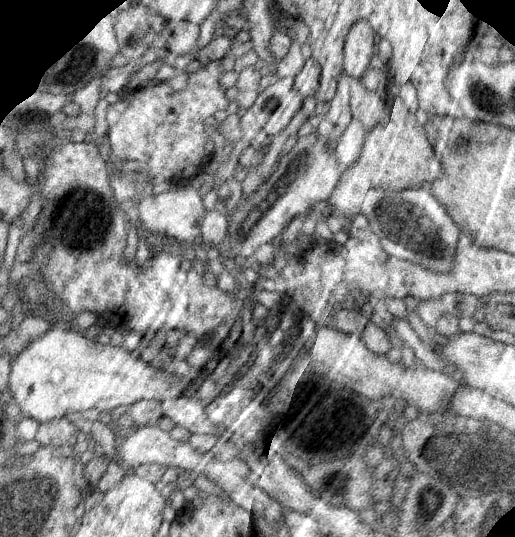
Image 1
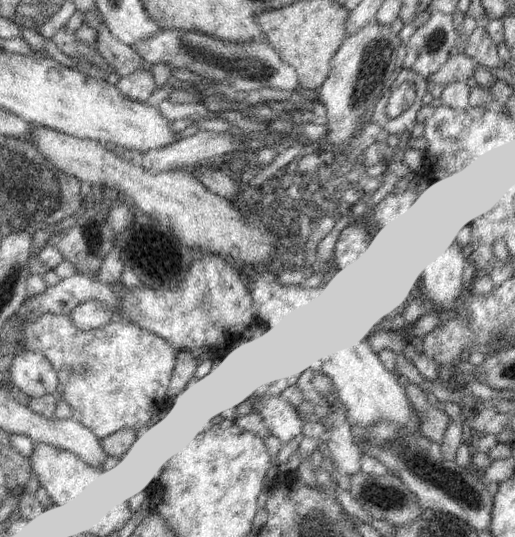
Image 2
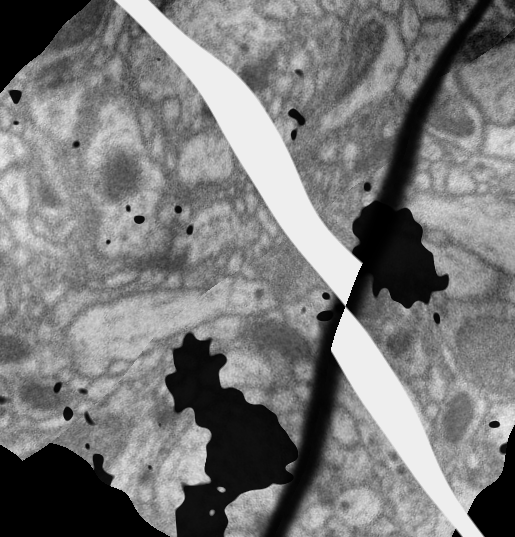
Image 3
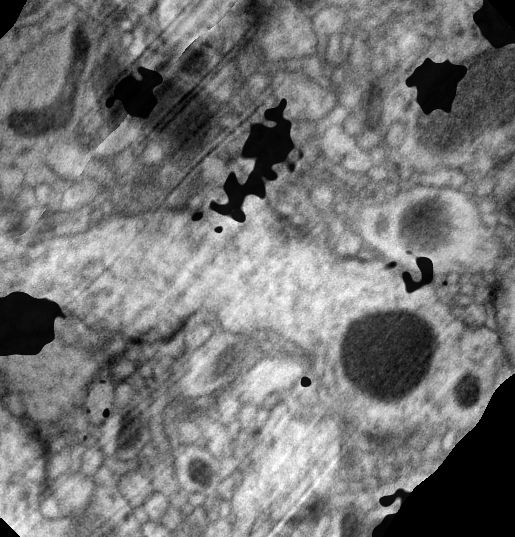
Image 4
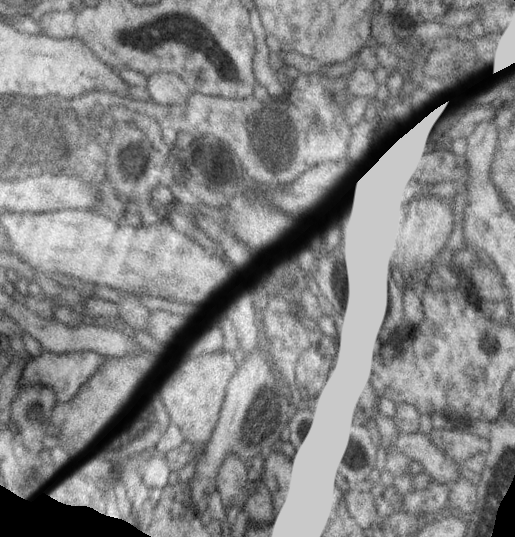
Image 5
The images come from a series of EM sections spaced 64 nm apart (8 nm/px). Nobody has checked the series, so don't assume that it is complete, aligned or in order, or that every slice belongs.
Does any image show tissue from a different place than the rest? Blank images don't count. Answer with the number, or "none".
none

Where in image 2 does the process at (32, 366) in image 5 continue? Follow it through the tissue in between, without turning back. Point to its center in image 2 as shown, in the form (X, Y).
(121, 9)

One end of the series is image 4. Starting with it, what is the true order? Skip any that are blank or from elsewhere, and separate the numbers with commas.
4, 1, 3, 2, 5

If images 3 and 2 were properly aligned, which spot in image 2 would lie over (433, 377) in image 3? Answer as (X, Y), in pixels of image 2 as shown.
(56, 254)

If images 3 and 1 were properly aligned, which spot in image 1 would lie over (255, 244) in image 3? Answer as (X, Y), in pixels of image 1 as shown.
(221, 322)

